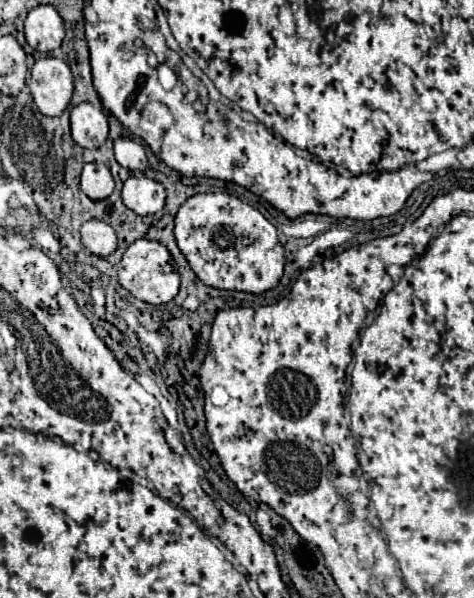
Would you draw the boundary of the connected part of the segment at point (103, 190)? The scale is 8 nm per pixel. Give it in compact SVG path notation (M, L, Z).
M100 162L86 164L84 170L82 170L80 188L90 200L108 198L112 194L112 190L114 190L114 180L112 180L110 170Z

